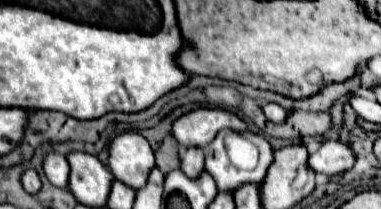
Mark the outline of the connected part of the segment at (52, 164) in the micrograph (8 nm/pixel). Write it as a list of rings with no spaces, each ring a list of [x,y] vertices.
[[[49,151],[43,157],[43,171],[47,179],[57,185],[57,187],[67,187],[67,177],[69,177],[69,165],[67,159],[55,151]]]

